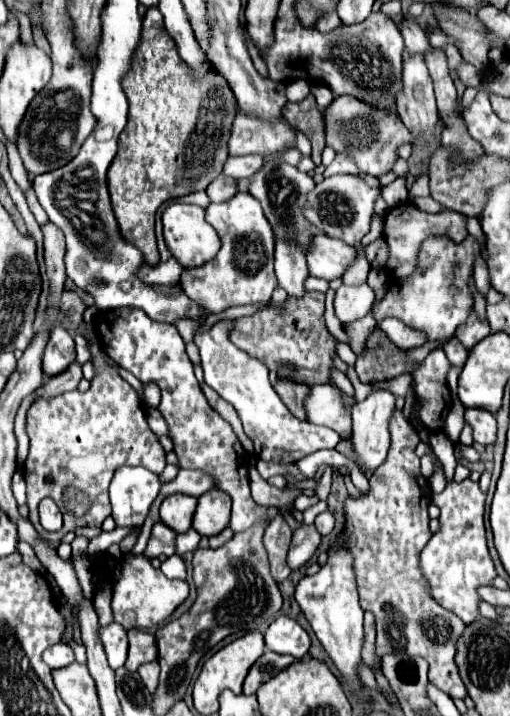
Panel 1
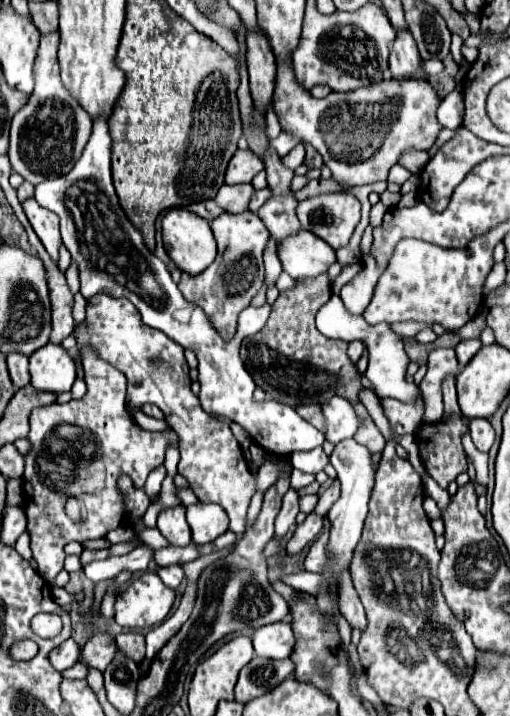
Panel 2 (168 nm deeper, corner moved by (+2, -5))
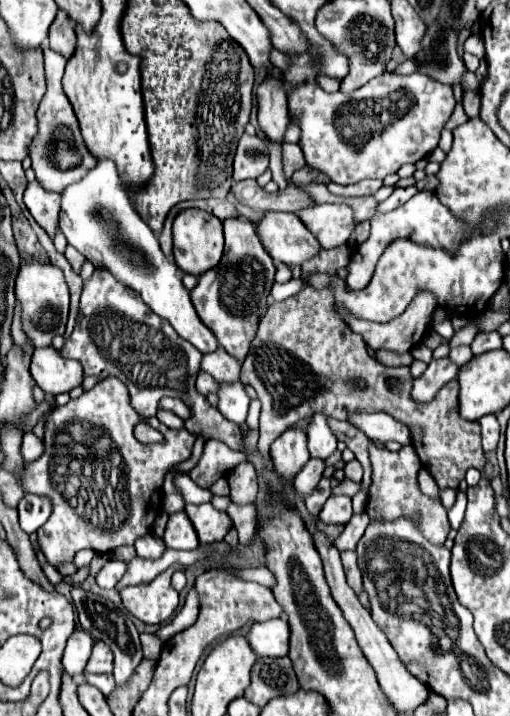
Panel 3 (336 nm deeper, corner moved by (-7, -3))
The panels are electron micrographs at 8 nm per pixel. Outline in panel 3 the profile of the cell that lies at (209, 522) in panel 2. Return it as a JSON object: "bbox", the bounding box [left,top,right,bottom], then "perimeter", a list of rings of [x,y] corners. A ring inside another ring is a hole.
{"bbox":[185,502,233,544],"perimeter":[[[209,502],[199,504],[199,506],[187,504],[185,512],[197,530],[201,544],[219,542],[233,528],[231,518],[225,512],[219,512],[217,508],[213,508],[213,504],[209,504]]]}

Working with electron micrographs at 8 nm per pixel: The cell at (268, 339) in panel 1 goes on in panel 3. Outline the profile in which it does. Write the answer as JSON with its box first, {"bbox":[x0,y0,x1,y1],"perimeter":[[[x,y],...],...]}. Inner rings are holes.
{"bbox":[241,244,485,488],"perimeter":[[[345,244],[339,248],[333,248],[333,250],[321,250],[313,260],[309,260],[301,266],[303,288],[299,290],[299,294],[287,298],[285,302],[273,302],[269,306],[265,318],[259,322],[257,336],[253,338],[249,354],[241,366],[241,380],[245,384],[253,386],[259,400],[261,400],[259,458],[263,462],[269,462],[271,460],[269,458],[271,442],[279,434],[283,434],[293,422],[297,422],[305,416],[313,416],[315,412],[323,412],[327,416],[347,420],[347,416],[355,410],[367,410],[367,412],[381,410],[411,428],[413,448],[415,448],[417,456],[421,458],[423,466],[435,478],[437,486],[439,488],[457,488],[469,468],[481,470],[485,466],[485,456],[483,456],[483,448],[481,448],[481,434],[479,434],[481,428],[477,422],[469,422],[459,416],[459,382],[457,380],[447,382],[439,390],[439,394],[433,398],[433,402],[429,402],[429,404],[413,402],[411,400],[413,378],[409,374],[409,368],[407,366],[387,368],[387,366],[379,364],[373,356],[369,356],[367,344],[363,342],[363,338],[359,334],[351,332],[351,328],[333,312],[335,296],[333,296],[331,288],[317,290],[309,284],[309,280],[307,280],[309,274],[327,272],[329,276],[337,276],[337,270],[345,268],[349,264],[349,260],[351,260],[351,252],[349,252],[349,246],[345,246]]]}

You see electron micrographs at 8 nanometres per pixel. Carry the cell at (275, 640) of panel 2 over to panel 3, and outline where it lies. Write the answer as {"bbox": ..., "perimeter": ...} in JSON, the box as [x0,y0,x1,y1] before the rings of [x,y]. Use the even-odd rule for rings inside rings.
{"bbox":[247,618,291,656],"perimeter":[[[285,618],[255,622],[247,634],[251,648],[259,656],[287,656],[291,628]]]}

